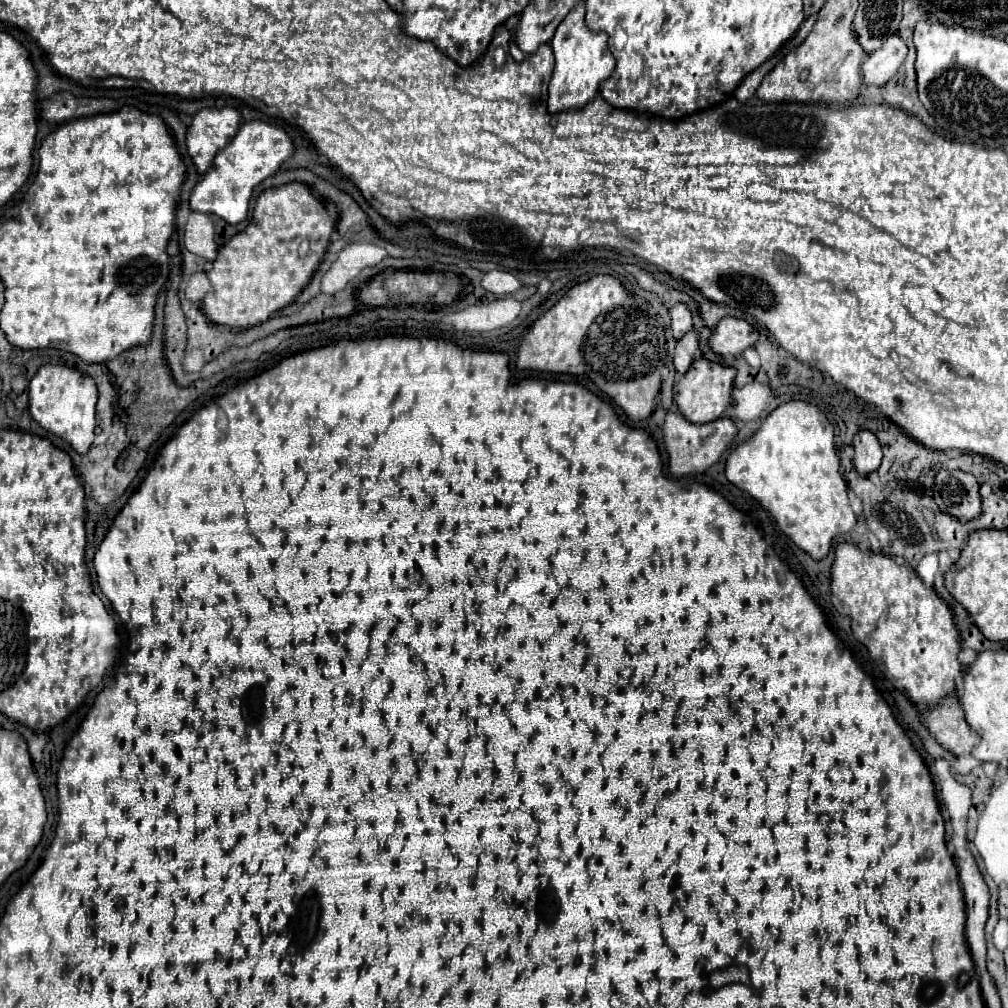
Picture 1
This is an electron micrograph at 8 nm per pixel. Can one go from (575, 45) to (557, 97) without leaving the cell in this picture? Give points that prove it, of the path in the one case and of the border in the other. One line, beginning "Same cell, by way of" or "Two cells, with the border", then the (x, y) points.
Same cell, by way of (569, 52), (568, 66), (562, 74)

